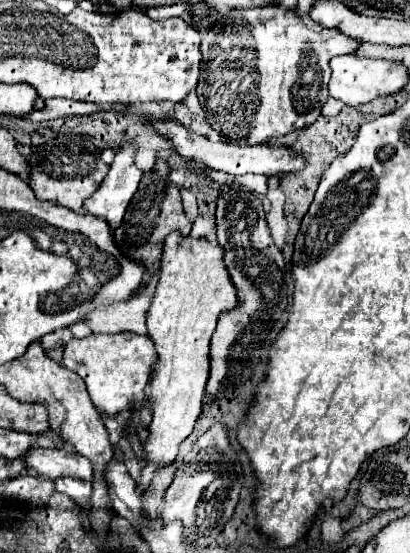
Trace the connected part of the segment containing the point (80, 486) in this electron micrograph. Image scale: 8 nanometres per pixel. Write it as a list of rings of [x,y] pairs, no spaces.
[[[58,478],[54,480],[58,492],[70,496],[72,500],[88,500],[92,496],[92,482],[80,478]]]

